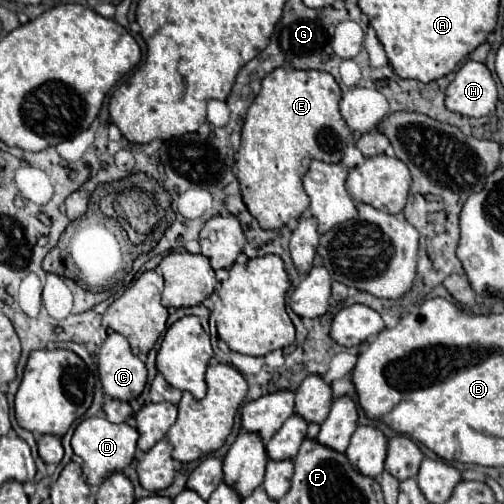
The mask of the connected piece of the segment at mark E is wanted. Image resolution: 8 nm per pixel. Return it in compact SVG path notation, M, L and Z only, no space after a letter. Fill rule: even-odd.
M275 68L263 78L261 92L247 110L241 148L235 154L243 202L263 230L281 228L309 208L301 180L311 160L341 160L351 130L339 114L339 100L341 88L329 72Z

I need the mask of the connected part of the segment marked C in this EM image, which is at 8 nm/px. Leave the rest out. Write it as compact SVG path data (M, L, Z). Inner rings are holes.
M109 332L107 340L101 344L96 363L103 394L129 402L143 392L147 368L131 352L129 342L121 334Z

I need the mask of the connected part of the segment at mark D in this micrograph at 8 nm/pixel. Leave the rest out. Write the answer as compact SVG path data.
M103 416L85 418L77 428L71 439L73 452L83 460L83 476L91 488L99 488L101 482L113 474L127 468L137 450L139 432L129 424L113 424Z

